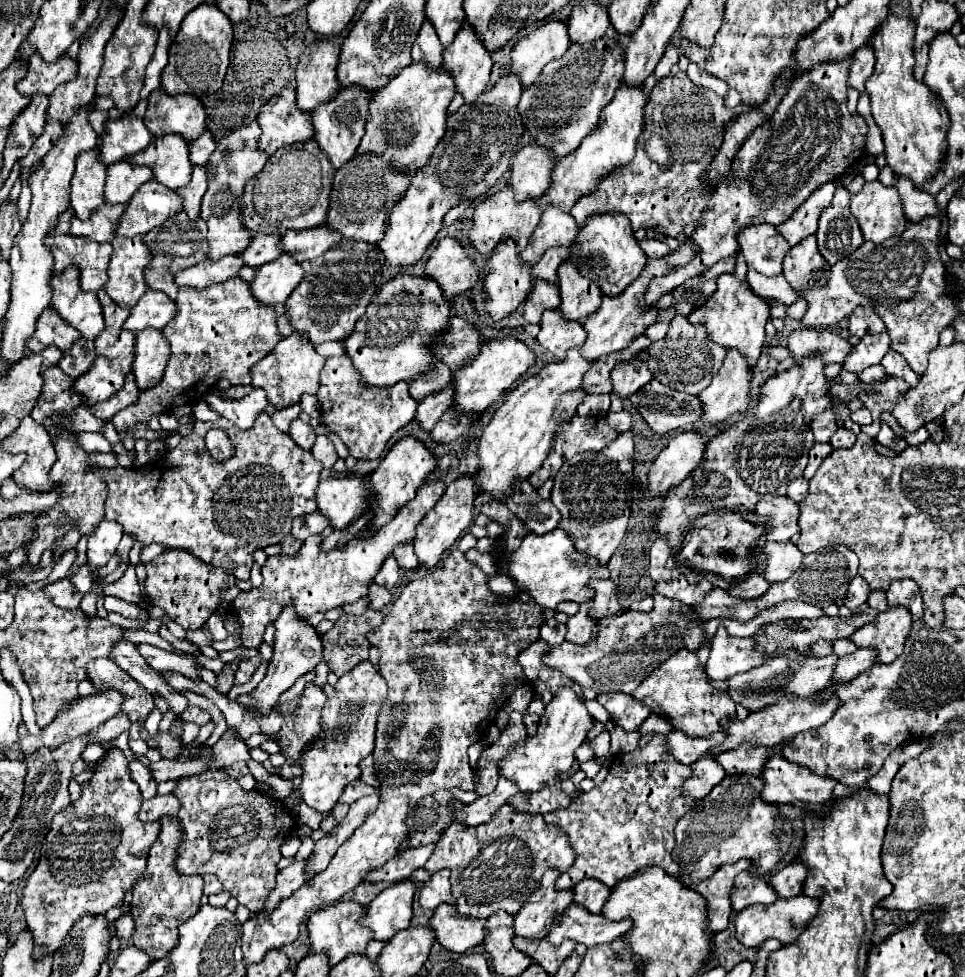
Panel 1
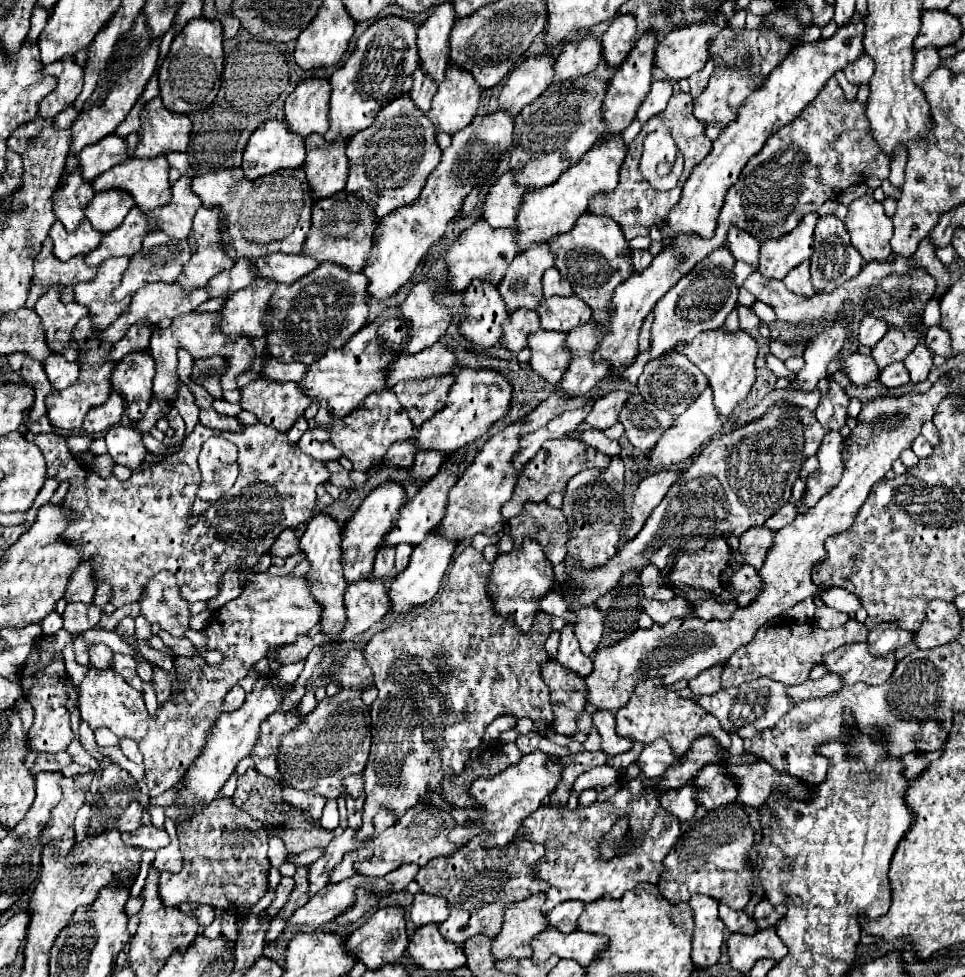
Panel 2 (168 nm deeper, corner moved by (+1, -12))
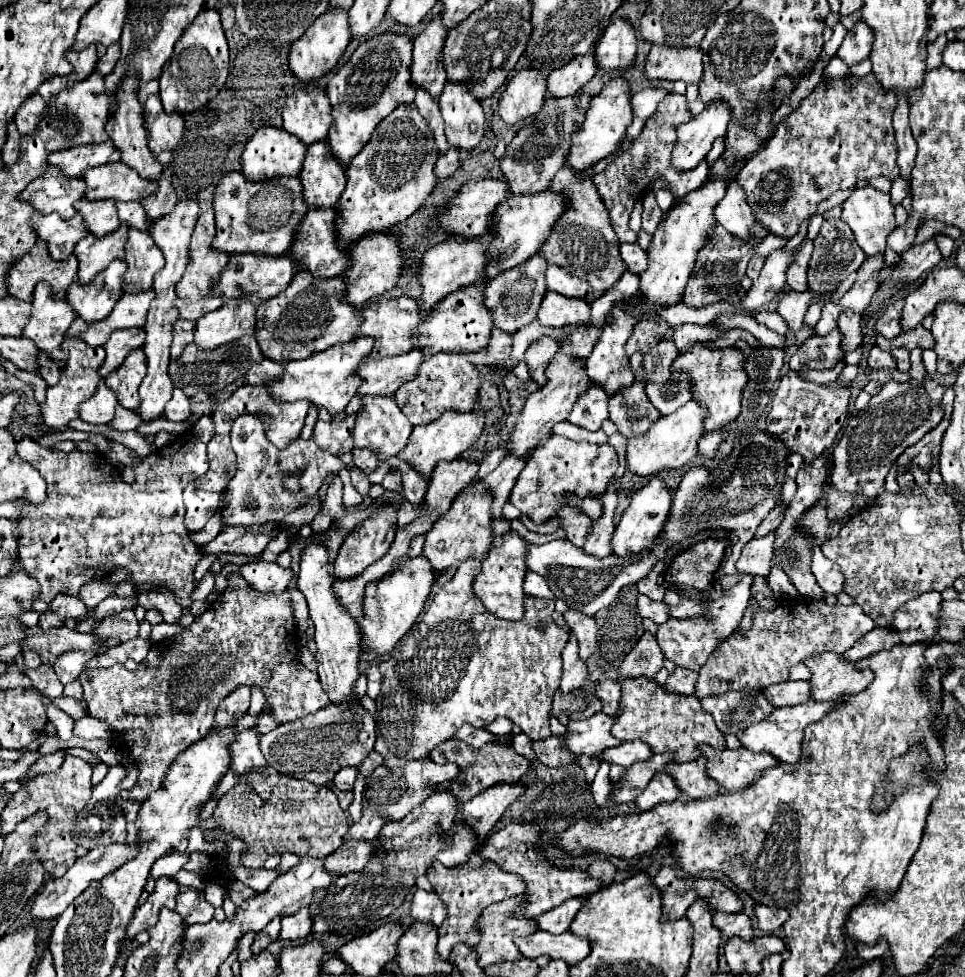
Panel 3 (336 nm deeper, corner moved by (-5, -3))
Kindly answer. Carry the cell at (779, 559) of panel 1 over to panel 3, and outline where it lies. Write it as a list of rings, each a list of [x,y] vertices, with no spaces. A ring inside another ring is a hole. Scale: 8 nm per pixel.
[[[749,573],[721,575],[719,583],[723,587],[723,597],[721,599],[707,599],[707,603],[709,603],[707,615],[697,617],[697,619],[683,619],[683,621],[671,617],[667,623],[659,625],[657,641],[659,641],[665,657],[671,659],[673,663],[677,663],[679,667],[699,671],[705,665],[705,661],[709,659],[709,655],[715,651],[717,643],[721,643],[721,639],[729,637],[737,629],[737,625],[749,605],[749,599],[751,599],[753,579],[755,577]]]

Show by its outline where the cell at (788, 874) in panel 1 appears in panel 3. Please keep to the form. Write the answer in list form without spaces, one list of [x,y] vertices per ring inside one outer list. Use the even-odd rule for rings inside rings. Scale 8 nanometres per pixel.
[[[757,903],[755,917],[757,917],[757,925],[763,929],[763,933],[771,935],[789,919],[789,913],[785,909],[779,909],[779,907],[769,907],[769,905]]]

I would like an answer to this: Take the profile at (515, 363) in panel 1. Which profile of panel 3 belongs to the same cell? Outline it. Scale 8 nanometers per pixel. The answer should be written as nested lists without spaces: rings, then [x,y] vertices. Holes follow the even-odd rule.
[[[477,407],[467,411],[467,413],[445,411],[437,421],[413,427],[409,443],[405,445],[405,449],[397,457],[403,459],[403,461],[413,463],[417,471],[421,471],[425,477],[429,477],[433,473],[437,461],[457,459],[459,453],[463,453],[467,447],[471,447],[479,439],[479,435],[483,433],[483,427],[485,427],[485,419],[487,419],[487,413],[477,411]]]

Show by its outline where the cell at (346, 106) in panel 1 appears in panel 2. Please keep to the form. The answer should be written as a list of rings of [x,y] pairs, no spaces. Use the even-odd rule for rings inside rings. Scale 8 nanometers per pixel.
[[[305,138],[307,158],[303,170],[307,174],[307,182],[311,186],[313,198],[331,198],[345,188],[349,162],[345,156],[347,144],[343,140],[325,144],[323,148],[315,148],[315,138]]]

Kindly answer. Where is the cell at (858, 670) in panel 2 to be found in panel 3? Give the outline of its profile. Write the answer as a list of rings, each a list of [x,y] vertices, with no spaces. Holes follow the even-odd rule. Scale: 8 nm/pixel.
[[[821,653],[813,655],[805,661],[805,665],[813,671],[813,699],[829,701],[841,695],[855,695],[863,691],[873,681],[873,671],[859,669],[857,661],[841,659],[839,653]]]

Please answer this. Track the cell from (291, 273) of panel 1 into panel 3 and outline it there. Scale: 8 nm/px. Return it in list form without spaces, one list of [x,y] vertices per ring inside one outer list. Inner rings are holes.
[[[241,295],[241,299],[229,299],[223,307],[203,315],[197,321],[195,343],[201,349],[215,349],[215,347],[219,347],[223,343],[241,339],[243,335],[255,335],[255,311],[257,311],[257,305],[259,303],[251,303],[249,301],[249,295]]]

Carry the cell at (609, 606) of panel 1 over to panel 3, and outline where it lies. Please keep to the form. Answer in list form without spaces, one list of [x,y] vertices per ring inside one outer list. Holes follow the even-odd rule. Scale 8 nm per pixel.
[[[565,611],[563,617],[567,619],[569,627],[571,627],[571,633],[577,637],[579,641],[579,655],[581,659],[589,659],[591,653],[595,651],[597,647],[597,623],[595,623],[595,617],[591,615],[585,615],[583,611]]]

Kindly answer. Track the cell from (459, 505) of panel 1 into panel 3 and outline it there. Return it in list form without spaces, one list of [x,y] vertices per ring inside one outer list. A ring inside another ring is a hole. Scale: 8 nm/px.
[[[419,555],[417,559],[407,559],[397,571],[393,571],[385,579],[369,583],[369,587],[365,589],[365,619],[359,623],[363,635],[361,647],[379,655],[389,653],[417,621],[435,579],[437,573],[433,571],[429,559],[425,559],[425,555]]]

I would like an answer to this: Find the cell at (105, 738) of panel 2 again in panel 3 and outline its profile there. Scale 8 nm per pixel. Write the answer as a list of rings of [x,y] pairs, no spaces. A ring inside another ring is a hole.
[[[85,715],[75,721],[75,735],[85,739],[109,739],[113,735],[113,729],[105,721],[91,719],[91,715]]]

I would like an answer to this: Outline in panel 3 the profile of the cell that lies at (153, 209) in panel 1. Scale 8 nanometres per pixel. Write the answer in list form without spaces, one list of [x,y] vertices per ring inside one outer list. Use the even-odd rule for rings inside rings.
[[[121,223],[117,231],[105,235],[105,237],[95,237],[87,235],[77,243],[75,255],[79,259],[79,283],[89,283],[93,277],[103,271],[111,261],[123,259],[125,257],[125,243],[127,243],[127,231],[129,225]]]

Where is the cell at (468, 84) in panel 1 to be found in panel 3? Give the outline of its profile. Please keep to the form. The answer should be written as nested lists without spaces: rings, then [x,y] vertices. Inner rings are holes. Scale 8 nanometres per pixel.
[[[447,81],[437,99],[445,119],[445,135],[457,149],[475,149],[483,137],[483,107],[473,97],[467,83]]]

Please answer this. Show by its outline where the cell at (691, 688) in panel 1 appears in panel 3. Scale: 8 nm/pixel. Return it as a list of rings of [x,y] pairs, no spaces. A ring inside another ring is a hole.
[[[649,677],[625,679],[621,683],[621,703],[615,713],[613,735],[619,741],[643,741],[653,753],[673,753],[673,761],[691,761],[701,755],[699,745],[707,743],[715,749],[725,749],[725,735],[713,723],[713,717],[703,711],[695,695],[669,693]]]

